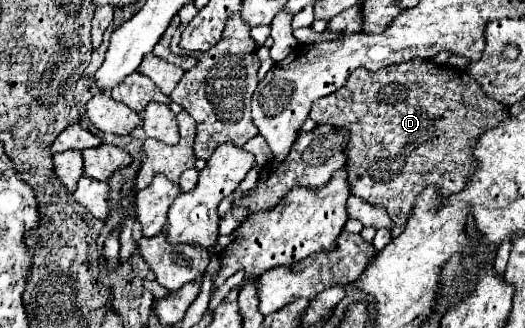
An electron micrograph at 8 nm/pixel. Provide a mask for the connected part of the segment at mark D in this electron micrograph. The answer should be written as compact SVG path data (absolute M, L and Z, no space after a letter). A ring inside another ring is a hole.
M410 59L378 71L358 69L350 75L342 89L318 99L310 111L310 119L314 119L318 125L340 127L350 133L346 147L350 193L388 211L394 223L392 237L398 237L404 231L408 215L422 189L435 187L442 197L448 197L465 187L476 167L472 151L478 137L508 117L508 107L486 97L482 87L478 87L478 81L466 71L448 65L434 65L426 59Z

